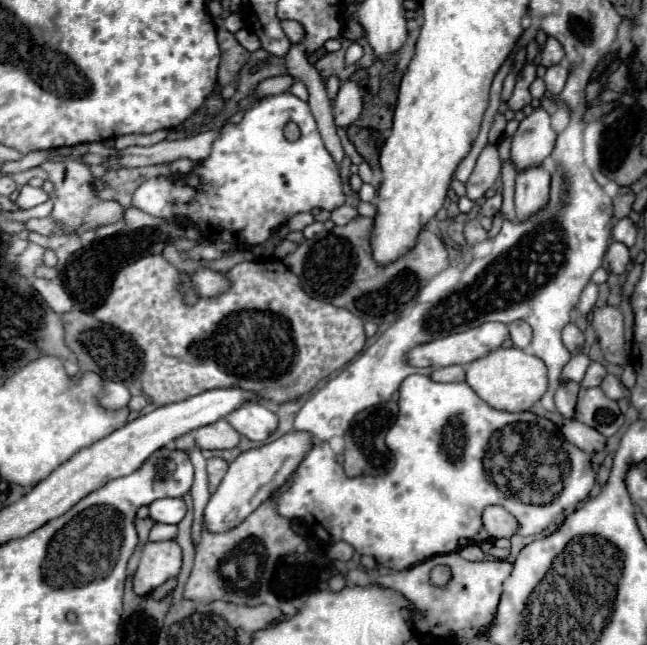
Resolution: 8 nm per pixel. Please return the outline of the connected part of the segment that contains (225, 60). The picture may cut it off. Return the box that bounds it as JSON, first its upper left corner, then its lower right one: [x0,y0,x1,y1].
[218,32,250,88]

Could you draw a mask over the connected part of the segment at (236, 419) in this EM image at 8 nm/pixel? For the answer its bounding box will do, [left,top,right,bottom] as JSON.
[226,400,278,442]

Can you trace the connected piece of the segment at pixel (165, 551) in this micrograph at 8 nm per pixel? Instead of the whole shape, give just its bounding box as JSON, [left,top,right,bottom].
[134,542,182,594]

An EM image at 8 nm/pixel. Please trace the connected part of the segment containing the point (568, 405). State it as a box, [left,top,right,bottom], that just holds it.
[556,382,580,418]

